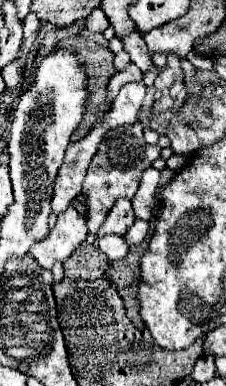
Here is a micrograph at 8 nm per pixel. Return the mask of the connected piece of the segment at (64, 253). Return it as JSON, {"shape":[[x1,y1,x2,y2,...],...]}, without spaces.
{"shape":[[69,206,63,214,59,214,57,224,51,228,49,236,41,244,33,246,29,254,39,262,41,268,49,270,53,262,65,262,73,250,85,242,85,236,85,218,73,206]]}

